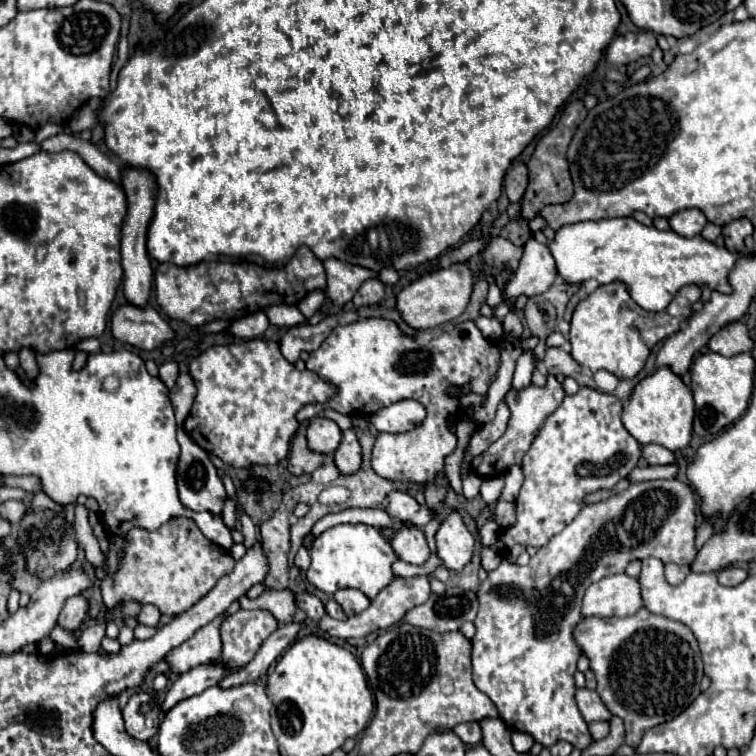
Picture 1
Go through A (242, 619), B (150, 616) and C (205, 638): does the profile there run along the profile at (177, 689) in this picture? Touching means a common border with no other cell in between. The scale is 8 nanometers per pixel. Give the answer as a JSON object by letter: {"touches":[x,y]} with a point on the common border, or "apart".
{"A":{"touches":[224,666]},"B":"apart","C":{"touches":[196,666]}}

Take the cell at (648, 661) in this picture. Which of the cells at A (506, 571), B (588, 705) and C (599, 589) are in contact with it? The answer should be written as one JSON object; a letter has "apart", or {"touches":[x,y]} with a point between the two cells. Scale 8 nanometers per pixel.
{"A":{"touches":[574,638]},"B":{"touches":[603,703]},"C":{"touches":[613,615]}}

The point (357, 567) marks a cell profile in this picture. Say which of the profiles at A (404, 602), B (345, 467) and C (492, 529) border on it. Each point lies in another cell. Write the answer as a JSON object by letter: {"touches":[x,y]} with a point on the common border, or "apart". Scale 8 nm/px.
{"A":{"touches":[383,587]},"B":"apart","C":"apart"}

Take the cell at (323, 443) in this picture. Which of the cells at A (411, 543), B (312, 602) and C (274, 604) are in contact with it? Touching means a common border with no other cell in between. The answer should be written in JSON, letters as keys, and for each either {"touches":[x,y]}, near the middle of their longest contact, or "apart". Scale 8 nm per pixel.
{"A":"apart","B":"apart","C":"apart"}

